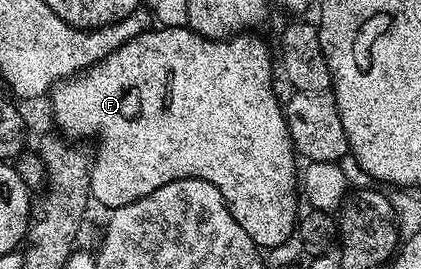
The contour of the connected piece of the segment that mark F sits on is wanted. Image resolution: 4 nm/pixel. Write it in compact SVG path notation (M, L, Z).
M164 26L161 28L153 28L154 30L146 30L143 34L138 34L133 38L133 36L127 37L126 43L124 43L120 48L116 48L116 52L112 52L103 62L97 62L94 66L90 66L87 70L82 71L80 74L74 75L73 78L66 79L65 82L59 82L57 86L54 87L52 93L49 95L48 101L50 101L50 110L54 113L54 122L59 131L67 139L70 140L82 140L78 138L98 138L98 151L93 151L92 154L92 165L90 167L90 193L92 195L93 201L95 203L99 202L102 206L110 206L109 208L117 208L120 206L127 206L132 204L136 200L140 200L144 196L148 196L152 192L156 192L156 188L160 188L164 184L169 182L175 182L181 178L199 178L200 180L208 180L216 188L220 188L220 192L224 196L224 200L228 204L228 212L232 212L232 216L236 216L236 224L240 224L240 228L244 228L244 232L248 232L248 236L252 236L252 240L260 248L269 248L272 246L279 246L285 242L291 241L292 235L296 230L296 219L300 214L300 207L298 208L298 202L294 199L294 190L296 194L296 175L300 170L300 162L296 157L296 151L294 148L294 142L290 139L290 133L286 127L286 116L284 113L283 103L278 102L278 98L274 95L274 70L276 74L276 66L270 63L270 50L261 42L258 38L253 38L255 35L250 32L243 32L240 34L235 34L232 38L205 38L196 33L196 31L190 29L189 26Z

